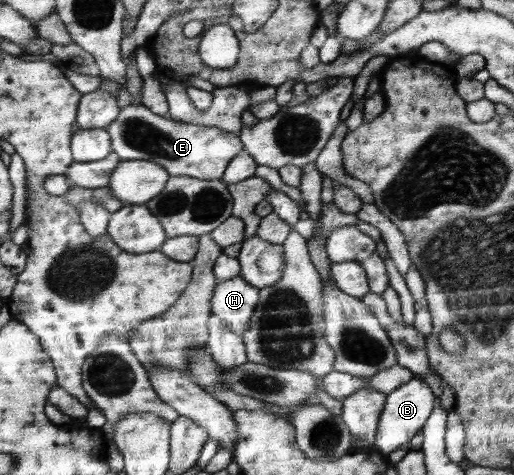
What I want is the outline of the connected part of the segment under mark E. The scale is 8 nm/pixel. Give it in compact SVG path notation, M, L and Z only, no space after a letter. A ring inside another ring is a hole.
M142 103L122 107L119 117L107 126L106 130L112 136L112 152L115 152L119 159L155 162L157 165L163 166L171 176L188 175L201 179L220 179L229 161L243 149L239 135L213 126L178 124L169 117L153 113Z

